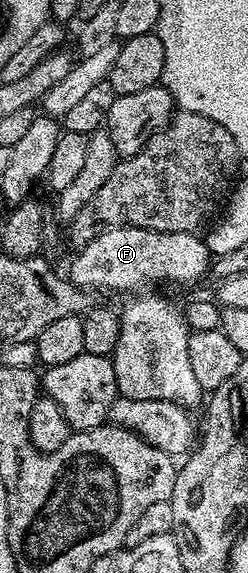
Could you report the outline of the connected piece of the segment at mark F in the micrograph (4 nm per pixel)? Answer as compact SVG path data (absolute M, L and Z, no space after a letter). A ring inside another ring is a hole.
M107 229L102 235L98 235L94 239L94 243L90 243L84 249L79 250L75 254L76 258L72 261L72 273L70 279L73 283L81 286L89 291L97 291L96 289L132 289L128 291L136 291L139 285L148 285L151 281L196 281L203 273L207 274L210 269L210 254L208 251L207 240L203 236L196 233L155 233L149 229Z

